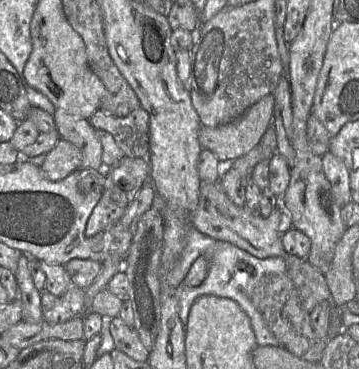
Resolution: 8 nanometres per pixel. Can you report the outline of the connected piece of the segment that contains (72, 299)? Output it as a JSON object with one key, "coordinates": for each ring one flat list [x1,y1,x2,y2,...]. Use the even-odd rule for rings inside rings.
{"coordinates":[[72,280,61,296,56,296,43,289,41,308,44,320,50,324,66,322,85,314,85,289,78,287]]}

